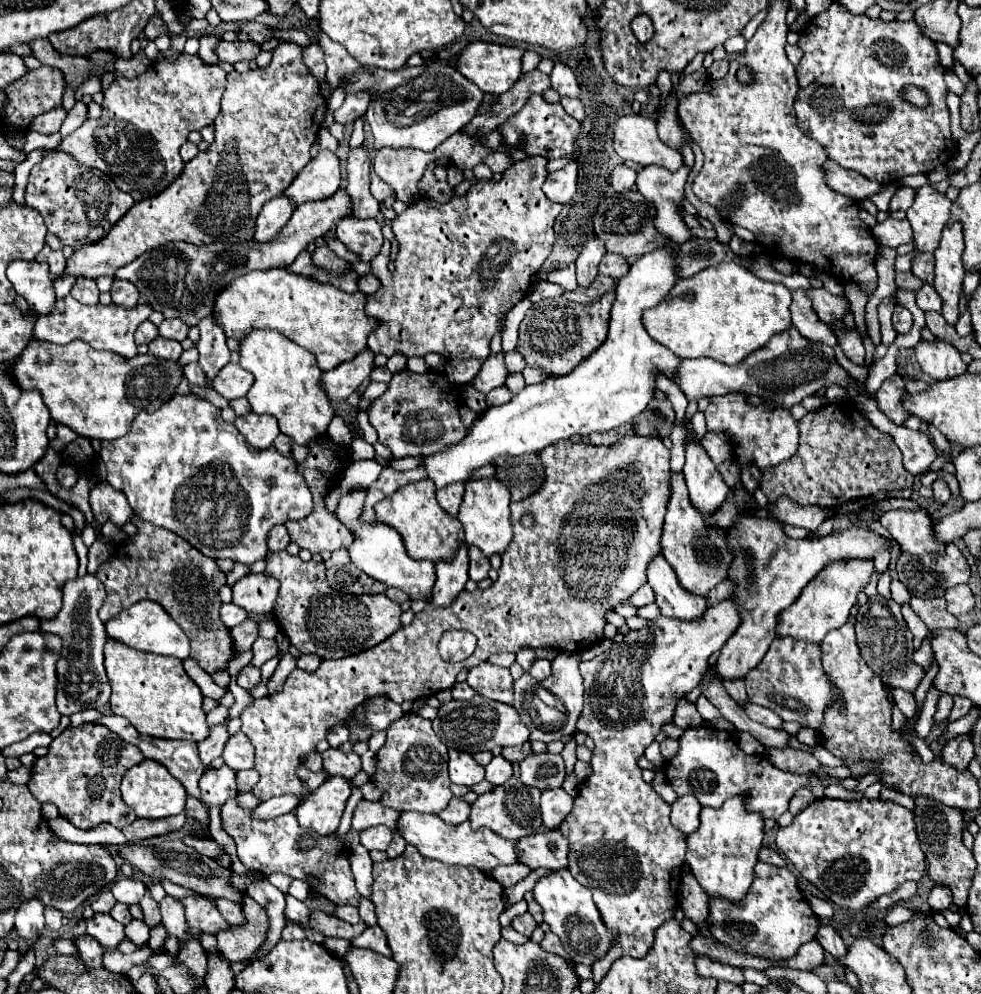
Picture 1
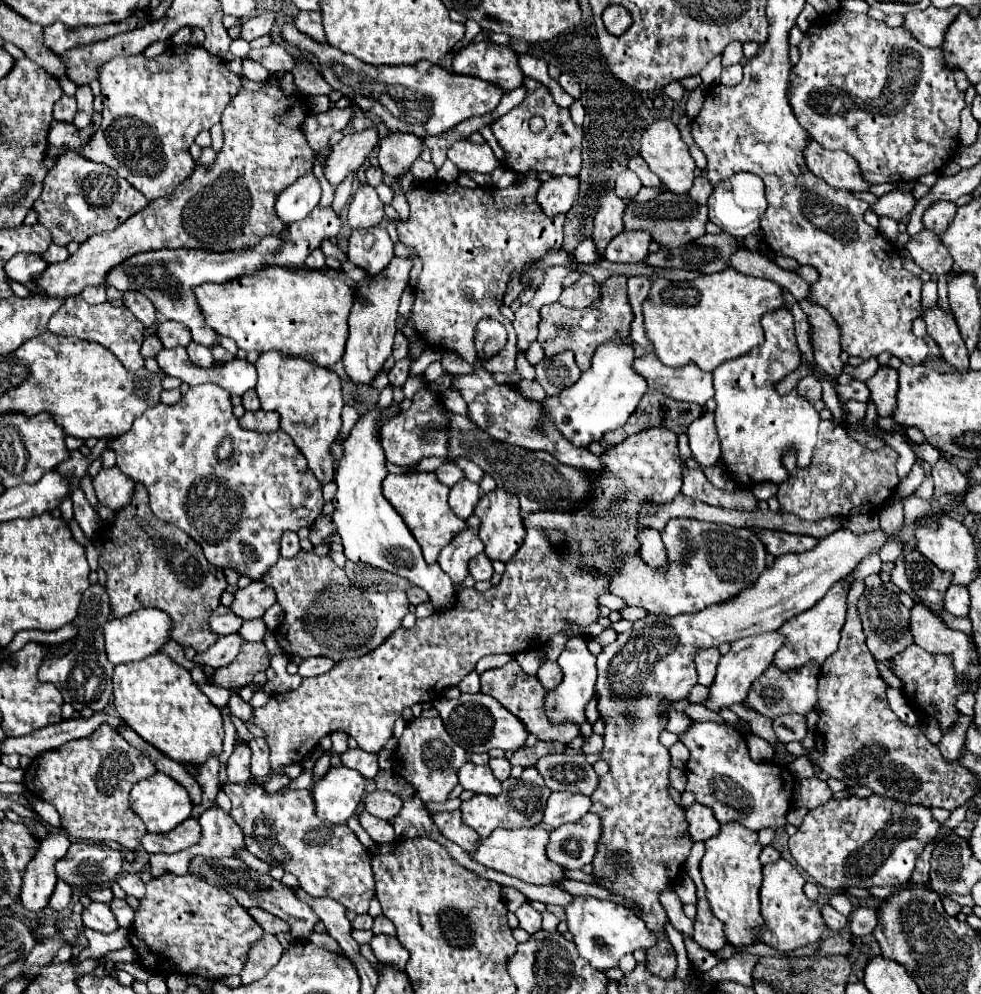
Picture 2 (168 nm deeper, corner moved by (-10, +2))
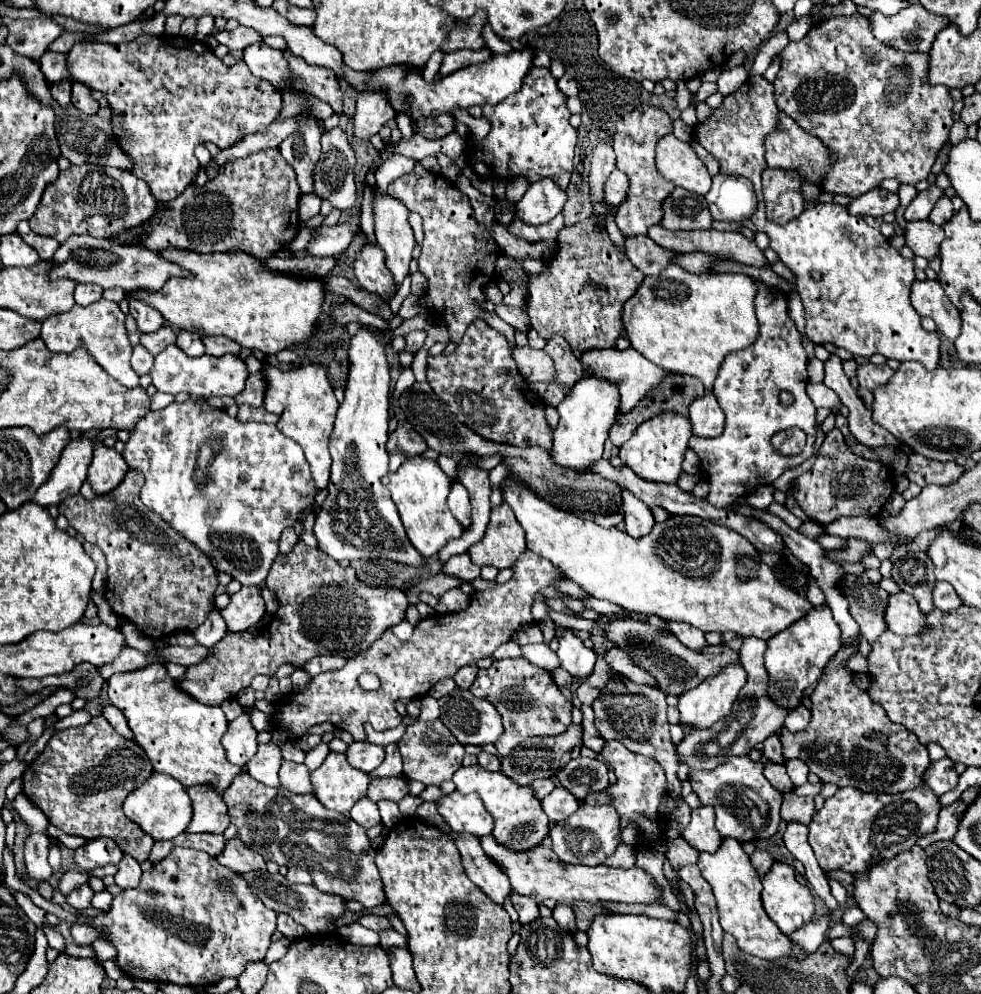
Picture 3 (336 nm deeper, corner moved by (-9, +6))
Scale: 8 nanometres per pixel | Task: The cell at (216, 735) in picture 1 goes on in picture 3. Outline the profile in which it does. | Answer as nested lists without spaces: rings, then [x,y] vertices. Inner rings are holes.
[[[208,785],[190,787],[188,795],[192,799],[192,821],[188,825],[188,833],[224,833],[230,825],[226,805],[222,797],[218,797]]]

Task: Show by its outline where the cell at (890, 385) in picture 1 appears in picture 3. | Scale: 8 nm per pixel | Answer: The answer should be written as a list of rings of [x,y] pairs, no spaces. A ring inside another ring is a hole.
[[[866,363],[866,365],[860,365],[858,371],[856,371],[856,377],[858,377],[858,383],[860,387],[868,389],[868,391],[874,391],[882,385],[886,385],[886,381],[894,375],[894,371],[884,363],[884,365],[874,365],[874,363]]]

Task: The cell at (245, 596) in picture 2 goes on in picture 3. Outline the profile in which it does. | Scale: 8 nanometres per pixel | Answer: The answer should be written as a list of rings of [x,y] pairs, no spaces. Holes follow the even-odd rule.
[[[242,587],[230,597],[230,605],[220,611],[230,633],[240,633],[256,625],[264,615],[264,601],[260,597],[260,587]]]

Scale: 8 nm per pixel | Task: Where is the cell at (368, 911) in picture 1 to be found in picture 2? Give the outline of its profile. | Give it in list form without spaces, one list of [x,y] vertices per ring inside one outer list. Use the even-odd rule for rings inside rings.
[[[379,915],[379,917],[375,917],[375,921],[373,921],[373,933],[375,933],[375,935],[379,935],[379,933],[395,935],[395,925],[393,925],[385,915]]]

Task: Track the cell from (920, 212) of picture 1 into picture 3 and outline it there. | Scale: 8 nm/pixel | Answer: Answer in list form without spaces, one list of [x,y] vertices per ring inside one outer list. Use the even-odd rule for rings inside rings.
[[[940,197],[930,213],[930,221],[934,225],[944,225],[944,221],[950,221],[950,217],[954,215],[954,209],[952,209],[952,201],[948,197]]]

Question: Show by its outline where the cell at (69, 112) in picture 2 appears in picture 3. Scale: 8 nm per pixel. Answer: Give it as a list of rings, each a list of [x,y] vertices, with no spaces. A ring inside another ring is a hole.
[[[60,81],[60,83],[54,83],[54,85],[50,87],[52,97],[54,97],[62,107],[70,105],[70,89],[72,89],[72,83],[70,83],[70,81]]]

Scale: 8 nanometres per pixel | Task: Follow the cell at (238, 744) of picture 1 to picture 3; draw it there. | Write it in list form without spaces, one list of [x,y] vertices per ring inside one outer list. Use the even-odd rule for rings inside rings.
[[[270,741],[266,745],[258,745],[256,755],[248,763],[248,773],[250,777],[254,777],[256,781],[268,787],[280,787],[280,781],[278,781],[280,763],[282,763],[280,747]]]

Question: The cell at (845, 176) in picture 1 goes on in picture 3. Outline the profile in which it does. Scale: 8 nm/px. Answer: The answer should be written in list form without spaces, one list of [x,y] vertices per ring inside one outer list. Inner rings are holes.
[[[778,113],[778,125],[774,129],[774,133],[770,133],[764,141],[766,145],[766,161],[768,167],[796,167],[800,169],[808,179],[818,181],[820,177],[824,177],[828,173],[828,169],[832,167],[834,159],[830,155],[830,151],[822,145],[822,141],[818,141],[814,135],[806,133],[794,119],[790,119],[786,113]]]

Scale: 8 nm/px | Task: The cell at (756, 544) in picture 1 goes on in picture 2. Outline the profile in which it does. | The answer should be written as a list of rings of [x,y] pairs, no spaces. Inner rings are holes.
[[[779,631],[761,633],[761,635],[755,635],[755,637],[745,637],[745,639],[731,643],[731,651],[719,659],[717,677],[715,677],[713,685],[709,687],[709,699],[705,701],[705,705],[713,711],[719,711],[719,709],[729,707],[733,703],[745,701],[751,683],[773,663],[773,655],[781,647],[783,647],[783,639],[781,639]]]

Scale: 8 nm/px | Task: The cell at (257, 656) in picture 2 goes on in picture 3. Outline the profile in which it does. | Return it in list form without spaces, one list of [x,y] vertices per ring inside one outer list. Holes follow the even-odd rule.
[[[298,543],[288,555],[278,555],[274,559],[266,579],[266,587],[276,593],[280,603],[278,611],[272,617],[272,623],[258,633],[226,633],[226,637],[210,649],[210,657],[206,657],[206,661],[190,665],[184,677],[174,679],[178,689],[204,705],[222,705],[224,701],[228,701],[230,697],[234,699],[242,689],[246,689],[256,675],[274,675],[280,665],[290,663],[294,667],[304,667],[304,663],[316,655],[342,655],[346,659],[354,657],[356,653],[368,649],[392,625],[400,623],[408,607],[408,599],[402,589],[372,587],[360,581],[352,567],[342,569],[338,561],[334,561],[320,549],[306,547],[304,543]]]

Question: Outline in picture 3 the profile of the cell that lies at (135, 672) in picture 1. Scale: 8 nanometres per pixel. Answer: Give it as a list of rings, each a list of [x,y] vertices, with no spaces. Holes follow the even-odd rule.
[[[150,665],[132,673],[116,673],[108,681],[108,699],[118,707],[134,733],[134,741],[146,751],[154,771],[172,775],[186,789],[210,785],[214,793],[224,795],[240,767],[232,765],[220,739],[228,727],[220,707],[208,707],[176,689],[164,665]]]

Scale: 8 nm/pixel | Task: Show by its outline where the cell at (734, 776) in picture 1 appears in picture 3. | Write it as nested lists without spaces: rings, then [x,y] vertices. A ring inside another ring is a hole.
[[[728,757],[726,763],[714,771],[690,771],[692,791],[702,805],[710,805],[716,811],[716,829],[722,837],[734,837],[736,841],[760,841],[770,839],[780,825],[782,793],[776,791],[762,773],[764,765],[746,757]]]

